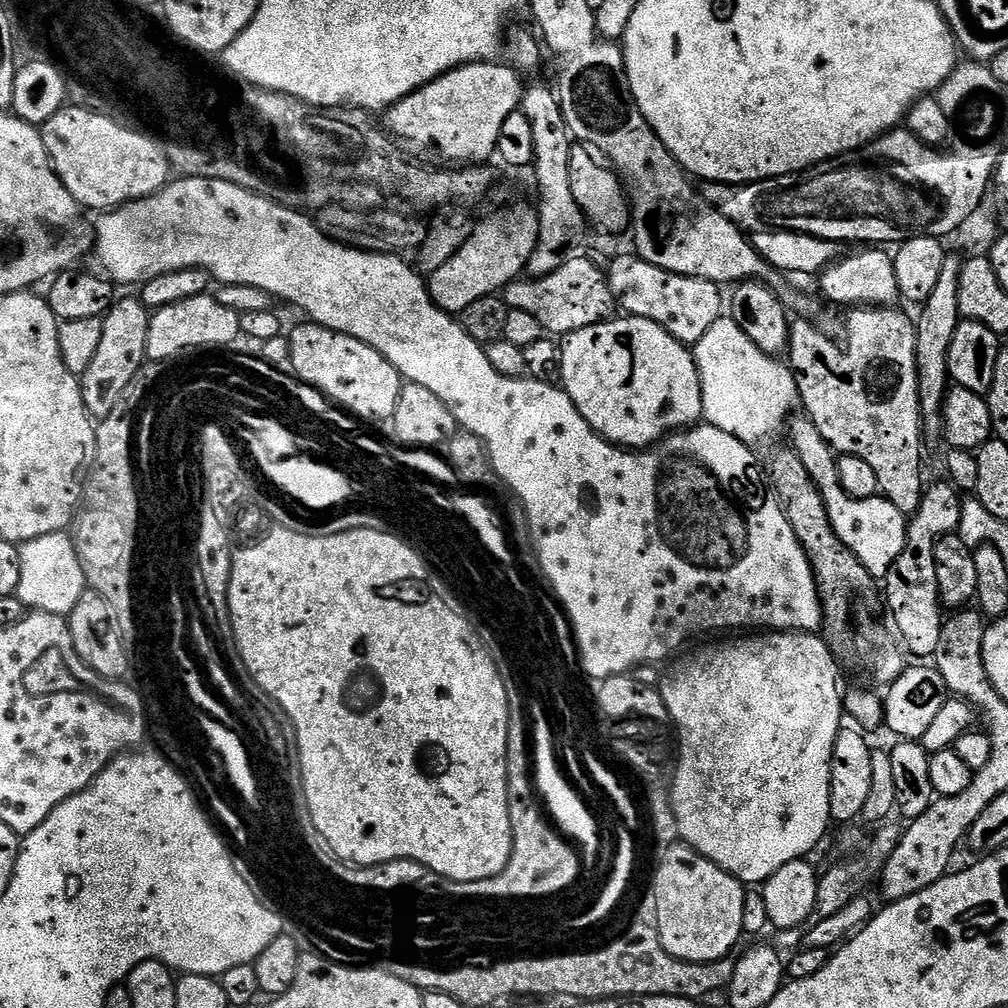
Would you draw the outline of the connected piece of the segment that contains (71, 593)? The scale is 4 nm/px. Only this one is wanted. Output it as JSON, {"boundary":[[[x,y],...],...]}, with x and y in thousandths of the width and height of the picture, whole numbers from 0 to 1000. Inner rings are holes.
{"boundary":[[[63,534],[31,536],[22,542],[19,579],[14,589],[27,604],[58,608],[65,613],[87,582],[83,562],[76,554],[74,537],[60,535]]]}

